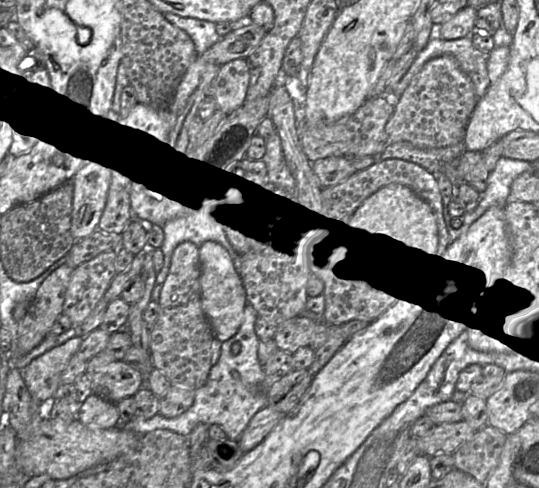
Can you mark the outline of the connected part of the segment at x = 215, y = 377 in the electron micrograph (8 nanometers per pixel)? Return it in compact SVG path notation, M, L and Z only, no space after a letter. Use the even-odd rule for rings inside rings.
M247 303L238 332L222 343L218 362L212 366L207 382L195 390L194 402L187 411L175 418L166 418L158 413L152 418L142 419L140 424L134 425L132 431L144 435L154 430L167 429L187 437L200 423L209 426L217 424L223 428L229 439L238 441L253 416L268 404L268 395L263 392L261 385L265 380L265 373L257 354L259 347L259 338L255 333L257 317L256 310ZM234 343L241 345L238 354L232 352Z

